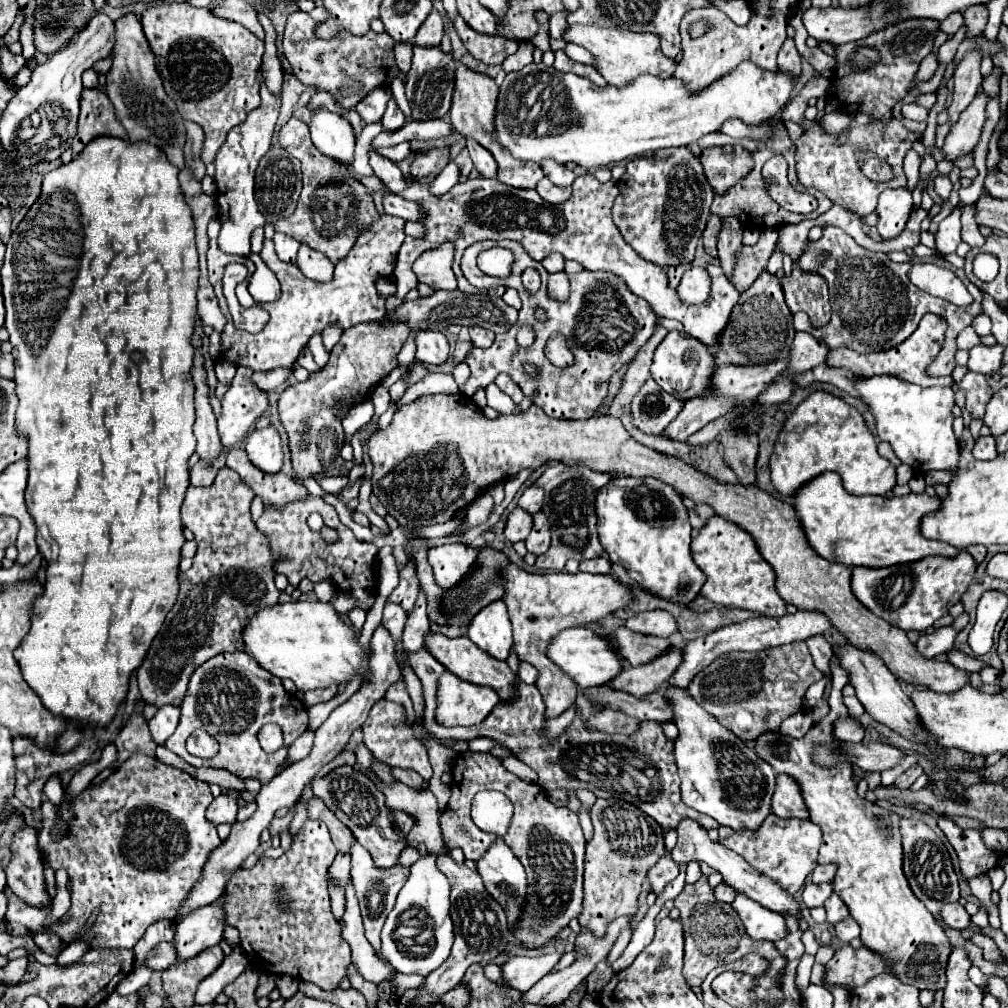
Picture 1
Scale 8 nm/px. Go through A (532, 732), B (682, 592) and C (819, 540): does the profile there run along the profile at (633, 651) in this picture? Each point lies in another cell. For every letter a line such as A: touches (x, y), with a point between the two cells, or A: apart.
A: apart
B: apart
C: apart

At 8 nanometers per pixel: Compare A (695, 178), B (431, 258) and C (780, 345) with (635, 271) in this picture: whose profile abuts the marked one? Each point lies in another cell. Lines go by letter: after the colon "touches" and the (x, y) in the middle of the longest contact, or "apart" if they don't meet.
A: touches (624, 238)
B: touches (431, 250)
C: touches (728, 322)

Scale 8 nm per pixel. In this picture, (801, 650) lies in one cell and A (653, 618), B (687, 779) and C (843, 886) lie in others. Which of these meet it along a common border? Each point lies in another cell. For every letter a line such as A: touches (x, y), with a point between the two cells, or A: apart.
A: apart
B: touches (713, 716)
C: touches (765, 732)

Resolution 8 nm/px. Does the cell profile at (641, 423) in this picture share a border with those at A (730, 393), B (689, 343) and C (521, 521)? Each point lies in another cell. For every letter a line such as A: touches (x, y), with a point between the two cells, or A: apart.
A: touches (673, 418)
B: touches (665, 390)
C: apart

